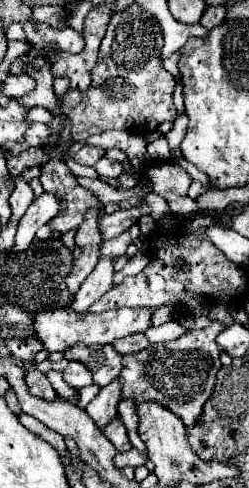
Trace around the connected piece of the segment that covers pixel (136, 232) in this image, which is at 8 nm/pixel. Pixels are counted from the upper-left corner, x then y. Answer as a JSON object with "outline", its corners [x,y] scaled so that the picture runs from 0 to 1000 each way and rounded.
{"outline":[[[554,461],[522,465],[514,475],[498,475],[490,484],[474,484],[446,492],[414,494],[402,504],[402,527],[478,529],[506,520],[514,504],[562,486],[562,469]]]}

